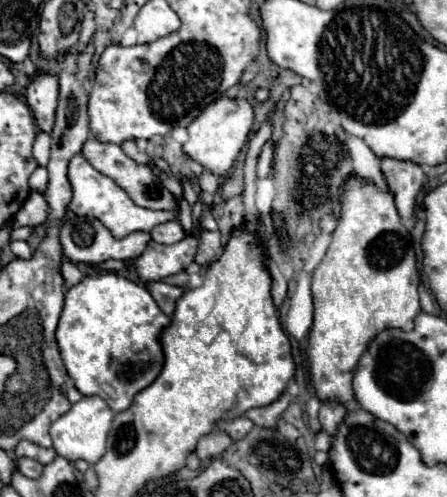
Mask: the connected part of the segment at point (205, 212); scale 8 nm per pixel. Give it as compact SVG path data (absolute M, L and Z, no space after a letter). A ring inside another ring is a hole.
M203 202L200 224L202 225L203 229L208 231L218 231L218 225L215 222L215 219L212 217L212 207L206 202Z

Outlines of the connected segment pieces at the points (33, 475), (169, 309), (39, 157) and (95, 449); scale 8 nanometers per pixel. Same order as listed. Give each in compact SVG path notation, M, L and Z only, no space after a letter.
M22 457L22 459L18 459L18 471L20 471L22 475L28 475L30 479L38 479L38 477L42 475L44 467L42 467L40 463L28 459L28 457Z
M152 281L146 285L150 295L154 297L154 301L158 303L158 307L166 313L166 315L172 315L174 313L174 305L176 305L176 299L184 293L184 287L178 287L178 285L168 285L164 281Z
M40 131L36 135L36 141L34 141L34 159L46 167L48 165L48 155L50 155L50 135Z
M82 397L78 403L70 407L68 413L64 413L60 419L56 419L50 427L50 437L54 441L54 451L68 459L68 461L78 461L84 459L88 463L96 463L104 451L106 451L106 437L112 425L114 413L106 405L104 399L100 397Z

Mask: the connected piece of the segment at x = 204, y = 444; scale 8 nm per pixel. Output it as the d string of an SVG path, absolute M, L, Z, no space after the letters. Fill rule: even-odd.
M214 431L214 433L210 433L210 435L206 435L206 437L202 437L198 441L196 455L198 455L200 461L210 461L210 459L222 455L230 447L230 443L232 441L230 441L230 437L226 433Z

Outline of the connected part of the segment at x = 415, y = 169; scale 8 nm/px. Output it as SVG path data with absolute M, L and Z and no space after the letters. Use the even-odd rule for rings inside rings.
M382 157L380 165L388 187L392 187L392 195L396 199L396 207L400 215L414 217L416 195L424 183L422 167L414 161L398 161L388 157Z

